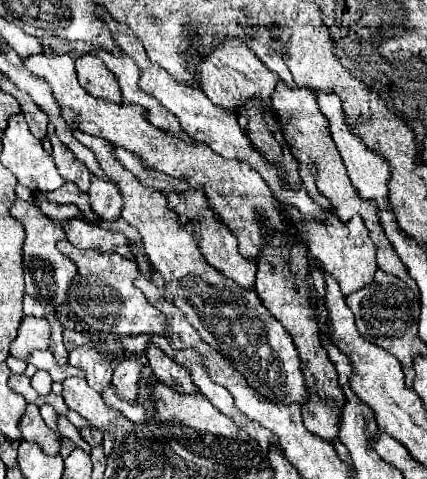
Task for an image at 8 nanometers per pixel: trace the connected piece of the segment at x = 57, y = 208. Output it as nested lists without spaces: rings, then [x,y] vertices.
[[[41,200],[39,202],[39,208],[41,212],[51,218],[53,222],[65,222],[65,220],[71,220],[71,218],[77,218],[79,216],[79,208],[69,204],[69,206],[63,206],[63,204],[55,204],[55,202],[45,202]]]

